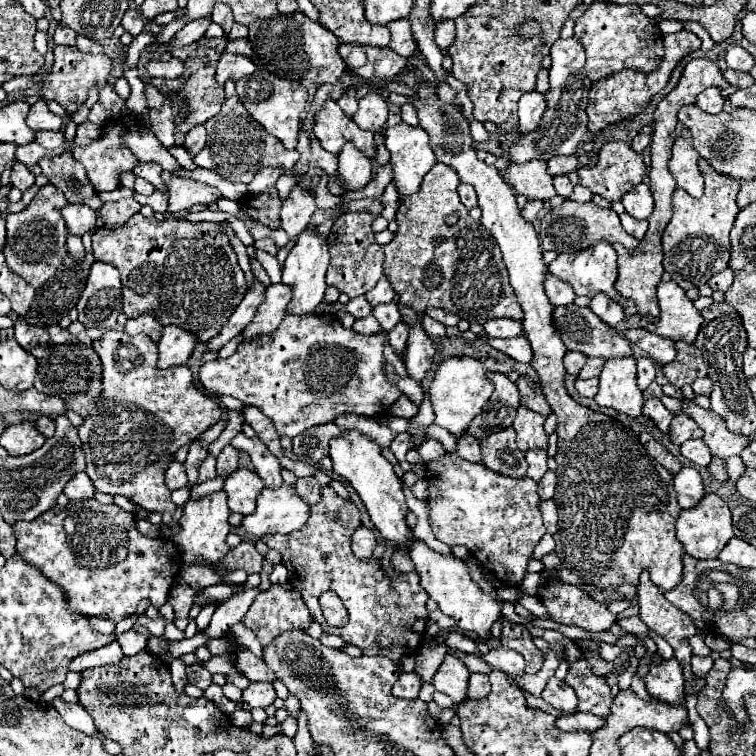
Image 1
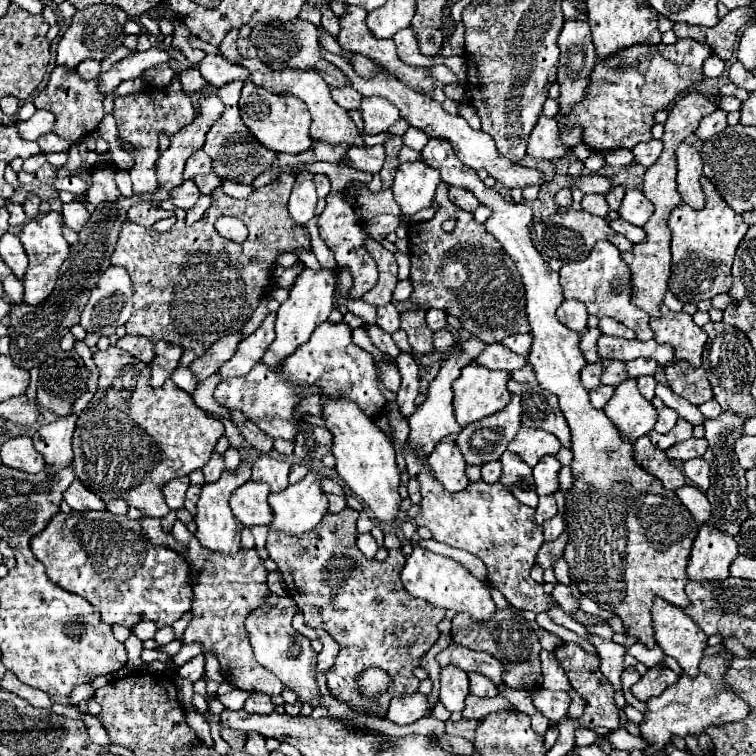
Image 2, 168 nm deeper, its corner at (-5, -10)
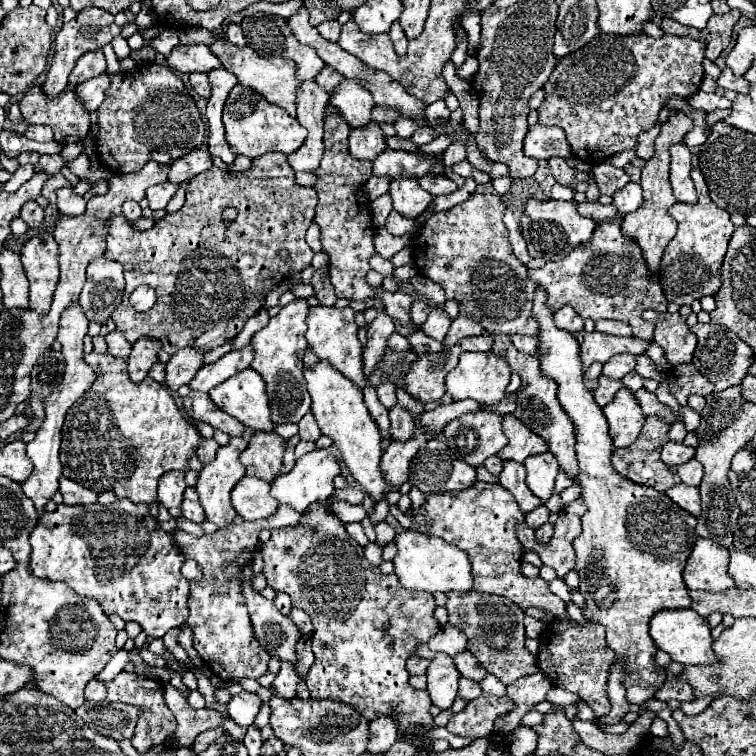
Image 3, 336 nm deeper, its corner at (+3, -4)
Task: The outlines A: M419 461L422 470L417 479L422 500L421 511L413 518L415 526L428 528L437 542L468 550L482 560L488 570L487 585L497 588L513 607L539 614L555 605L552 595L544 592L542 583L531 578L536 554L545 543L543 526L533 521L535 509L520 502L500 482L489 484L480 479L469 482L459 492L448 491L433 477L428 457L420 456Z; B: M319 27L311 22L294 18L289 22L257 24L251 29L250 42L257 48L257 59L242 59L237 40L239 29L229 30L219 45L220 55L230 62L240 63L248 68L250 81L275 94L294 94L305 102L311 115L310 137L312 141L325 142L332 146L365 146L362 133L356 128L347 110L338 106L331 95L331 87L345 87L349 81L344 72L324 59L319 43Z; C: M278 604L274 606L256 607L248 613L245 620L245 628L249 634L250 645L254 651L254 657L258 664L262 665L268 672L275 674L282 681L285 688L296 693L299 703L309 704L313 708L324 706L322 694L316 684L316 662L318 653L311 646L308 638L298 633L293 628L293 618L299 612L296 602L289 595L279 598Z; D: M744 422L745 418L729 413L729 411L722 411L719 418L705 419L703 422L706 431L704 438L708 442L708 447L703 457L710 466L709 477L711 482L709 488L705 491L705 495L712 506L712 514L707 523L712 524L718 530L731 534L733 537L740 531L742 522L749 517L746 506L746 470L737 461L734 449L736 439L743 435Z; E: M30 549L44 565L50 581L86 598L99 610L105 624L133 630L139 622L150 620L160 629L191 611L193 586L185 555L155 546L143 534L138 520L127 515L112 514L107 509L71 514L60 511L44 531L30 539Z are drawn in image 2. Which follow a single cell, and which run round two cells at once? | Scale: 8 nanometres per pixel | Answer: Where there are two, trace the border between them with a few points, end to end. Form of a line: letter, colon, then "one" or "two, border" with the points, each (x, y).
A: one
B: two, border (257, 59), (259, 58), (277, 70), (286, 67), (299, 70), (314, 70), (330, 87)
C: one
D: one
E: one

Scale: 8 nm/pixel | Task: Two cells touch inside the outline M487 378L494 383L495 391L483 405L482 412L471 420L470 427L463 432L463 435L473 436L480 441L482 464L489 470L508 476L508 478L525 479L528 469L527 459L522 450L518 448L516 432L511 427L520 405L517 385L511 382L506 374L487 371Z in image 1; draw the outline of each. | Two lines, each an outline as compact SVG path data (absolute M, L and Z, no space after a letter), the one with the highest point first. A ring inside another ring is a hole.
M487 371L487 378L494 383L495 391L483 405L482 412L471 420L470 427L463 432L463 435L473 436L477 441L483 440L492 432L511 427L520 405L517 385L506 374Z
M512 427L492 432L480 441L482 464L492 472L508 478L525 479L528 463L525 454L518 448L516 432Z

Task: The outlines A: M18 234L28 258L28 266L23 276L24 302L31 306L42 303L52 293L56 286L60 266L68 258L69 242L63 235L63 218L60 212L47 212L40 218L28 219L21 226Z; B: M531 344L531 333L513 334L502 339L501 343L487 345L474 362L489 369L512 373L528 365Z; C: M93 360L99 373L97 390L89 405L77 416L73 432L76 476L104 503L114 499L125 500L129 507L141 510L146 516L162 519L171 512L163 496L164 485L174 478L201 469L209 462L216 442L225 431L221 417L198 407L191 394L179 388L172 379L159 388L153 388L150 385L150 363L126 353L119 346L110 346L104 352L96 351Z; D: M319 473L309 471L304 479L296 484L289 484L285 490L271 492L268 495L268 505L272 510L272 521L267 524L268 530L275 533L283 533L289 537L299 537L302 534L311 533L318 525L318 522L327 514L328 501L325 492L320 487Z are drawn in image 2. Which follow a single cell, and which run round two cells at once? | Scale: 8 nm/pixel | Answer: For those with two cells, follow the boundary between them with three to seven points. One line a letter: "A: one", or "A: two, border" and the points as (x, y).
A: one
B: two, border (501, 343), (514, 351), (526, 357)
C: one
D: one

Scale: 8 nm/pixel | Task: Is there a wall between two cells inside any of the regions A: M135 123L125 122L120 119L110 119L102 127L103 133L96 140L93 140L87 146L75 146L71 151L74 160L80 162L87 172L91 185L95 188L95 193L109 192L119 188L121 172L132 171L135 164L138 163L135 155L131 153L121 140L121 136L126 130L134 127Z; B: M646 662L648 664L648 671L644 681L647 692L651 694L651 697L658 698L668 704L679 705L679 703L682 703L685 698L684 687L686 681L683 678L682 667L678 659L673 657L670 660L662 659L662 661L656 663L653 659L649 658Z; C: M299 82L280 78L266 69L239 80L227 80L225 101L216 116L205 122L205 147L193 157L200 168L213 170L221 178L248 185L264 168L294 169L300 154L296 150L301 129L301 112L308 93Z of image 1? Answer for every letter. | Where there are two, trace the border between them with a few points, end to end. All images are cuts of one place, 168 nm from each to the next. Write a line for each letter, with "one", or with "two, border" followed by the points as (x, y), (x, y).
A: one
B: one
C: two, border (236, 81), (235, 91), (246, 111), (288, 149), (295, 149)

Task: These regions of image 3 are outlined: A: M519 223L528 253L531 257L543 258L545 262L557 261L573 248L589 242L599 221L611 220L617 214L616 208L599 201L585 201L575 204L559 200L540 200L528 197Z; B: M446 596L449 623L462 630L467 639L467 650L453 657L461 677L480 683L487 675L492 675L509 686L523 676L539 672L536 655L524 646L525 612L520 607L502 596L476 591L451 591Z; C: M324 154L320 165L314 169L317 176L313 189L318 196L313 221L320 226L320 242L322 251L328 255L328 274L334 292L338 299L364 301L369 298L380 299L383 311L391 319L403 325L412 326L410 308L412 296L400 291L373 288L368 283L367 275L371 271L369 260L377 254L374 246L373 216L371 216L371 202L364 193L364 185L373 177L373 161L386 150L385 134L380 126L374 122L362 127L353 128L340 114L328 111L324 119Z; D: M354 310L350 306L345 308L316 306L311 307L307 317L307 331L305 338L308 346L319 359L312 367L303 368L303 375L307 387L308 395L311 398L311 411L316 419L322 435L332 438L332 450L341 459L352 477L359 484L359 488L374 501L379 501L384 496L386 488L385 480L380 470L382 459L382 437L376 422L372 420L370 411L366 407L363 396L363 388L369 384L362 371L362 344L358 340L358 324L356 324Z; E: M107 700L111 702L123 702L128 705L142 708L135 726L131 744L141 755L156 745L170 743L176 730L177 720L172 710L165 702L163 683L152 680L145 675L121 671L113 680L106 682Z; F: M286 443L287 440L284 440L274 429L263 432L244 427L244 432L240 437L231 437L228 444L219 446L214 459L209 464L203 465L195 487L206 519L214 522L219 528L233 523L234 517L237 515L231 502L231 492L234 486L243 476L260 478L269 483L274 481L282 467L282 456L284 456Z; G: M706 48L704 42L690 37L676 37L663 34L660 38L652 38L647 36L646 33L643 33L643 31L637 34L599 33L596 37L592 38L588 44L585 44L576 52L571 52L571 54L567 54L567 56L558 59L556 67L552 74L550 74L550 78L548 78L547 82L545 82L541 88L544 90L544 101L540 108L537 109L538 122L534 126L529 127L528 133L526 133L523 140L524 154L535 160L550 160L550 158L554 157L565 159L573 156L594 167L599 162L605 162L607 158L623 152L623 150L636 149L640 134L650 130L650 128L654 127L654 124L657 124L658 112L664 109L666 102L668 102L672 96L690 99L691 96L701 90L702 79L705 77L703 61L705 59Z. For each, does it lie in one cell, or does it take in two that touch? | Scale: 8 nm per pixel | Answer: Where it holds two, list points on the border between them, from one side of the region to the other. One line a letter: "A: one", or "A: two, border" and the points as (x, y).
A: two, border (575, 204), (575, 209), (581, 215), (597, 222)
B: two, border (467, 648), (477, 661), (488, 674)
C: two, border (351, 129), (348, 135), (348, 151), (358, 159), (372, 161)
D: two, border (319, 359), (326, 359), (362, 389)
E: one
F: two, border (255, 431), (250, 436), (247, 445), (238, 459), (245, 467), (244, 473), (246, 475)
G: two, border (537, 123), (557, 125), (565, 133), (573, 155)

